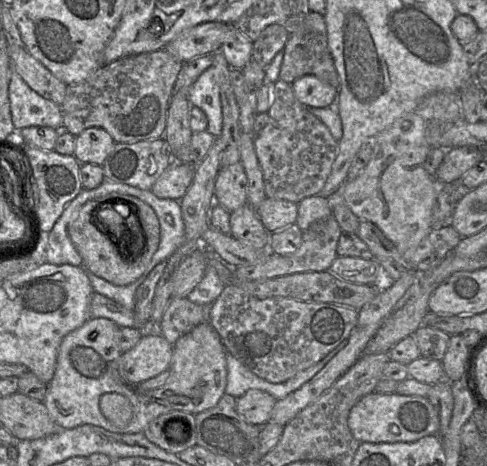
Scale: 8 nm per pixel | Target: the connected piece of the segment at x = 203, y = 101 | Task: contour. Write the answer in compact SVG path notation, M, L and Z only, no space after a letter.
M213 67L206 69L190 87L188 100L192 106L200 108L206 114L206 131L215 138L219 137L223 129L223 113Z

